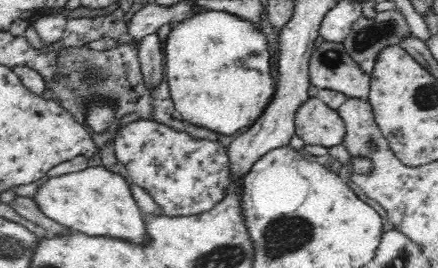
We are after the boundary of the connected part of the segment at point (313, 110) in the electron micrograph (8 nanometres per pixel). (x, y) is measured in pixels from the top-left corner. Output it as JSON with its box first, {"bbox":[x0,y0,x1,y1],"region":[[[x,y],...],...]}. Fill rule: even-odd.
{"bbox":[295,96,347,146],"region":[[[318,96],[310,97],[295,118],[296,133],[305,144],[313,146],[341,146],[347,136],[347,123],[339,111],[331,108]]]}

